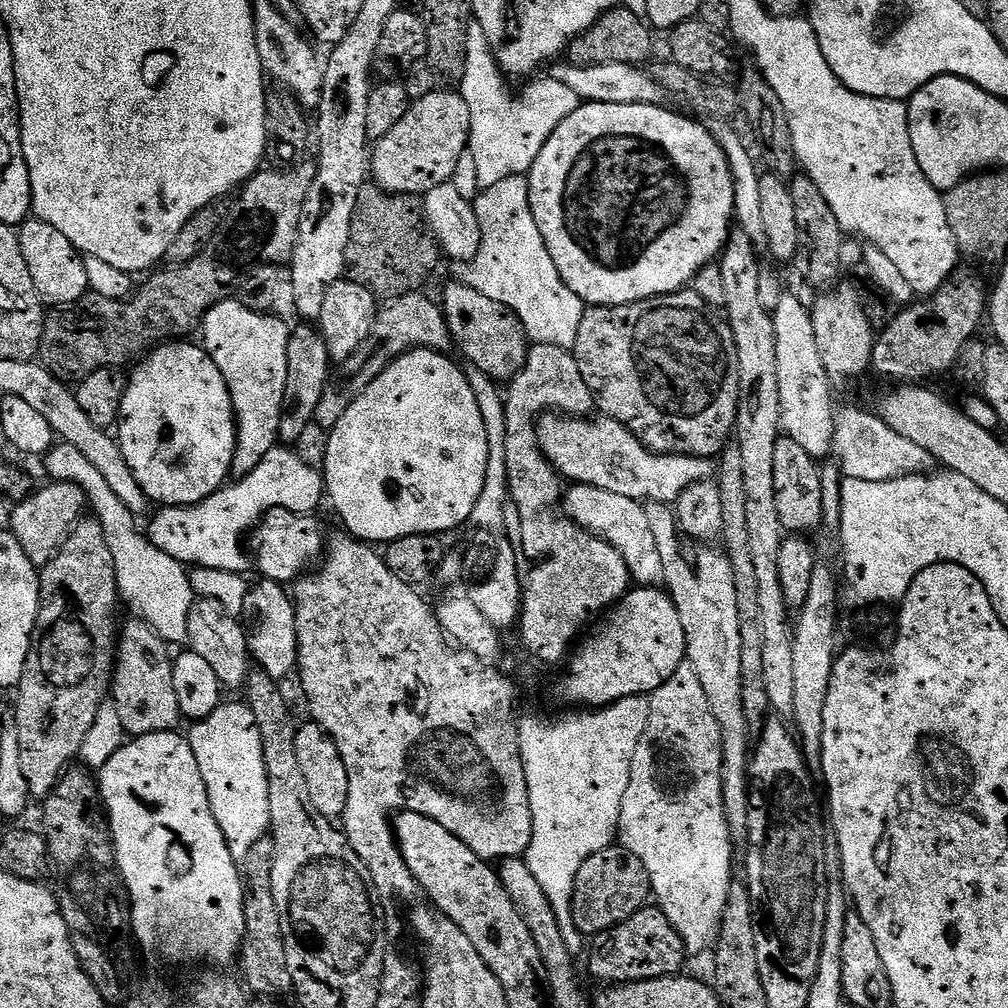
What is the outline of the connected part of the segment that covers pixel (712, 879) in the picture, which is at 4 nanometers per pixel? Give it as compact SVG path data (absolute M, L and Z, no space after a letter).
M685 662L674 670L674 674L656 692L650 696L650 722L646 726L646 734L642 734L642 742L638 742L638 750L634 750L634 762L630 766L630 786L626 786L626 794L622 798L622 814L620 815L620 831L618 833L619 847L630 850L642 866L646 866L646 874L652 883L652 896L670 926L684 941L684 947L689 953L700 952L711 945L716 938L716 930L720 927L720 919L724 917L724 907L730 886L734 882L732 876L732 847L734 841L728 832L728 823L724 813L722 798L722 730L718 730L718 722L714 722L714 714L710 714L710 702L706 702L706 693L702 691L702 682L698 682L698 674L694 674L692 665Z

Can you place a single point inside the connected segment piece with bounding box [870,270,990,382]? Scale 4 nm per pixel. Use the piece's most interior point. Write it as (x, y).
(923, 340)

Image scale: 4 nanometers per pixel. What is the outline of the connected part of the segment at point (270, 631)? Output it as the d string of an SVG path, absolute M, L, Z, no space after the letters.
M261 579L260 585L249 591L246 601L250 616L256 619L256 625L250 628L248 651L255 667L266 670L270 678L284 682L288 675L297 671L298 630L296 629L296 606L286 591L285 585L276 584L272 580Z

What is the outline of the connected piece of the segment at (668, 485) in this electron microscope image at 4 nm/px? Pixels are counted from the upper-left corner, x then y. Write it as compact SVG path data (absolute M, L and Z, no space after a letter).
M545 414L536 421L536 446L565 481L598 486L602 490L626 494L626 498L634 498L641 502L672 506L691 484L713 479L714 464L711 459L703 456L660 456L657 452L650 451L632 431L617 420L592 419Z

